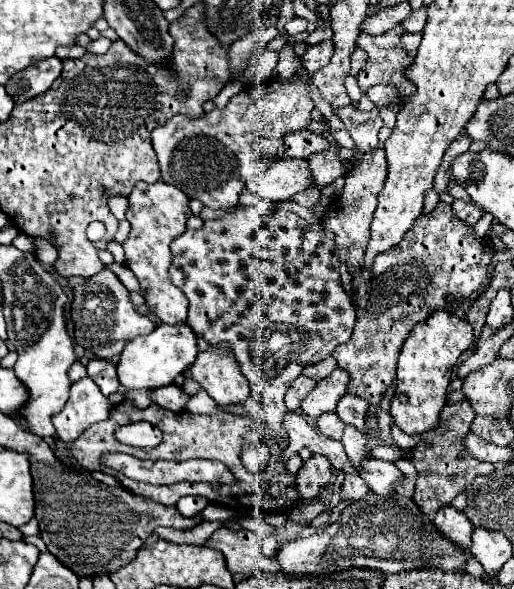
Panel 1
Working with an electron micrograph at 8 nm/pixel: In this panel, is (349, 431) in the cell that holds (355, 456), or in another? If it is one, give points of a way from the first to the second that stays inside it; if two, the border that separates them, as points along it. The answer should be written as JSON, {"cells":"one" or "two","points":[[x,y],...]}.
{"cells":"one","points":[[354,444]]}

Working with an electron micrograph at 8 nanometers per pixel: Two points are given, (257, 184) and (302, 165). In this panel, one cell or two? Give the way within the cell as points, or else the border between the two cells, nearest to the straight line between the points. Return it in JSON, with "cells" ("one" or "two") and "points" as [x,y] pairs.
{"cells":"one","points":[[295,163]]}

